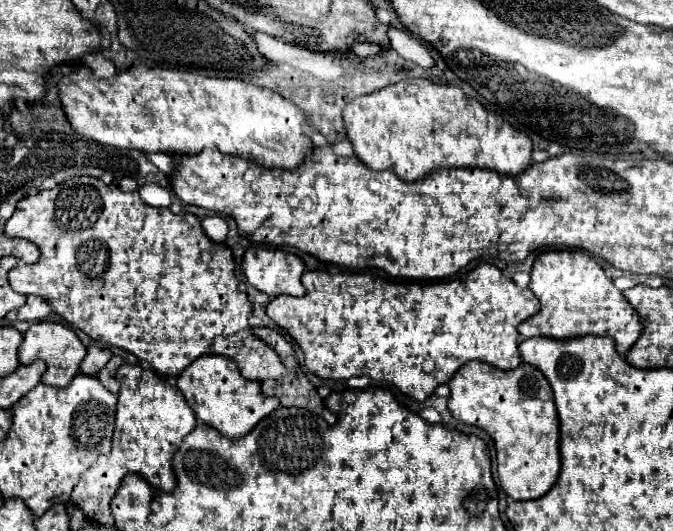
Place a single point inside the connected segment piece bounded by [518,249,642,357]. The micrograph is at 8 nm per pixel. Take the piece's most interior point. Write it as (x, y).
(577, 298)

